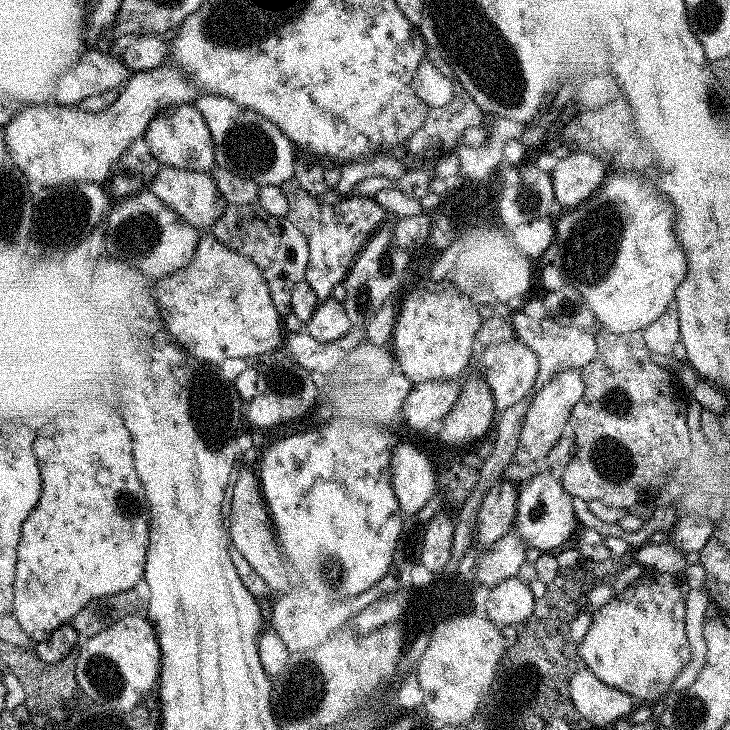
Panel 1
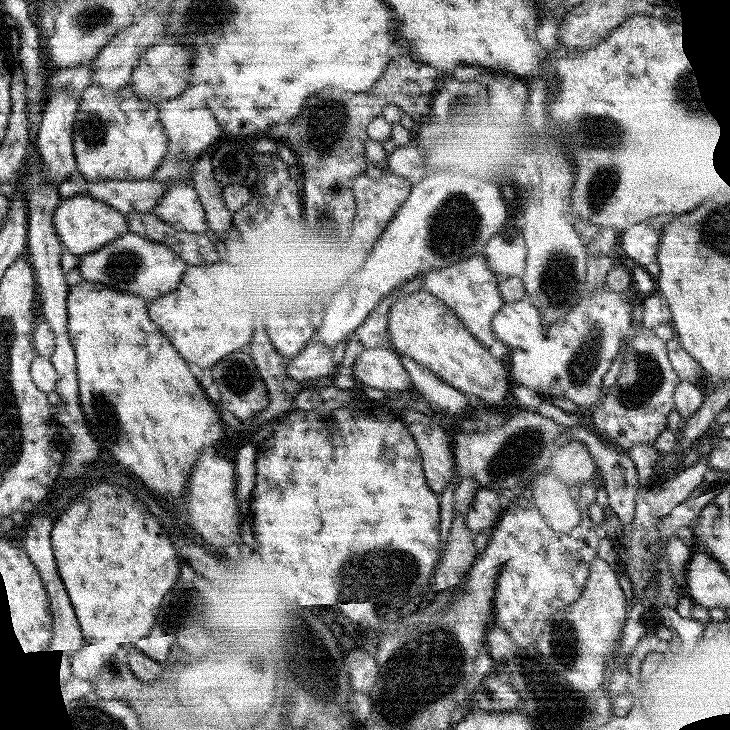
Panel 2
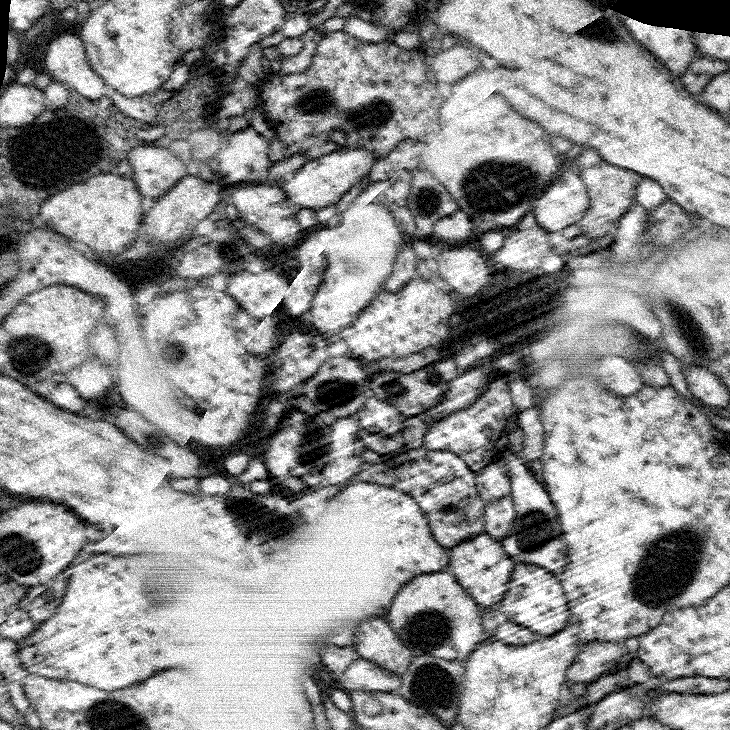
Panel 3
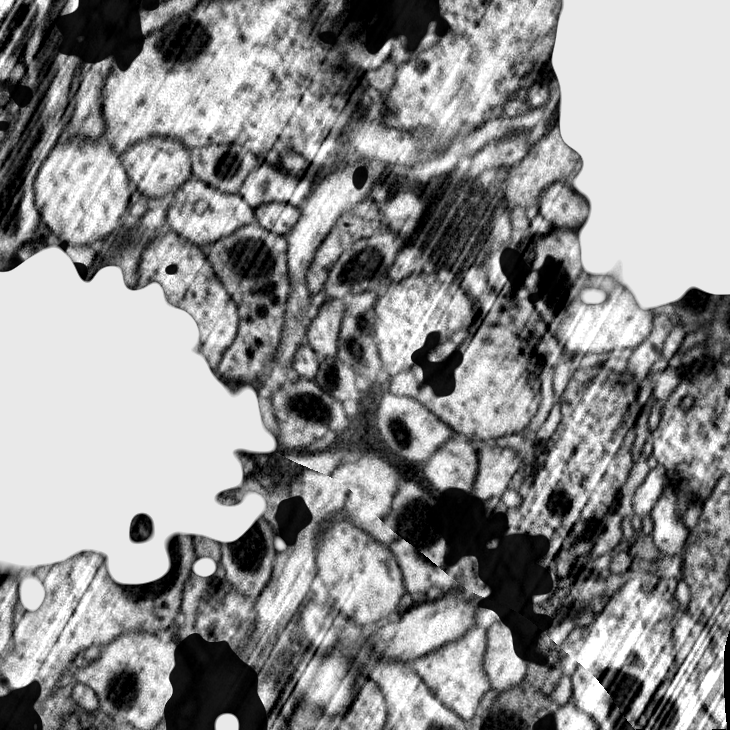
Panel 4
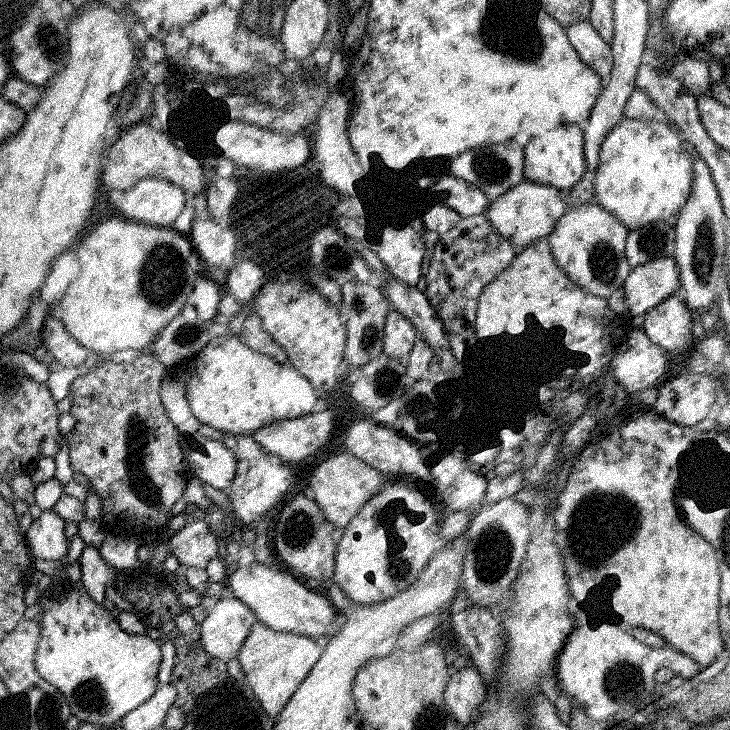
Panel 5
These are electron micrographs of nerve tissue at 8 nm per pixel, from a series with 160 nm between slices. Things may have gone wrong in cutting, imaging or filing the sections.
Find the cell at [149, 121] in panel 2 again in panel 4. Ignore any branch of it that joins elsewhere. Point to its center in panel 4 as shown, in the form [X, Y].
[157, 167]

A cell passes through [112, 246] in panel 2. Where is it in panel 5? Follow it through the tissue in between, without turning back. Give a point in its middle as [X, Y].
[589, 246]

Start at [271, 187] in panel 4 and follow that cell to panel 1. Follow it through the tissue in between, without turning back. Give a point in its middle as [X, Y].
[238, 190]

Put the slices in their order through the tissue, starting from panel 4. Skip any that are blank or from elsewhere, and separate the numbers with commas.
4, 5, 3, 1, 2

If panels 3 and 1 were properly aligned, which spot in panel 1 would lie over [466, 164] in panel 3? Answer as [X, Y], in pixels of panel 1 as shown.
[594, 291]

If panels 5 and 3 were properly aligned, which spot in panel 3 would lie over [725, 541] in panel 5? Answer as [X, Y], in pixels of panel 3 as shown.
[115, 701]

